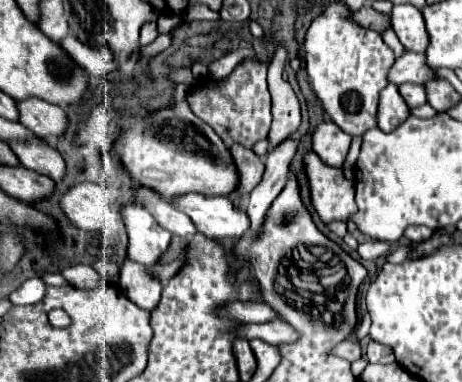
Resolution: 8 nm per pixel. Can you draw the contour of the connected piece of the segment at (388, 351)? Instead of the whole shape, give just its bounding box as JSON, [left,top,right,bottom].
[367,339,395,363]

